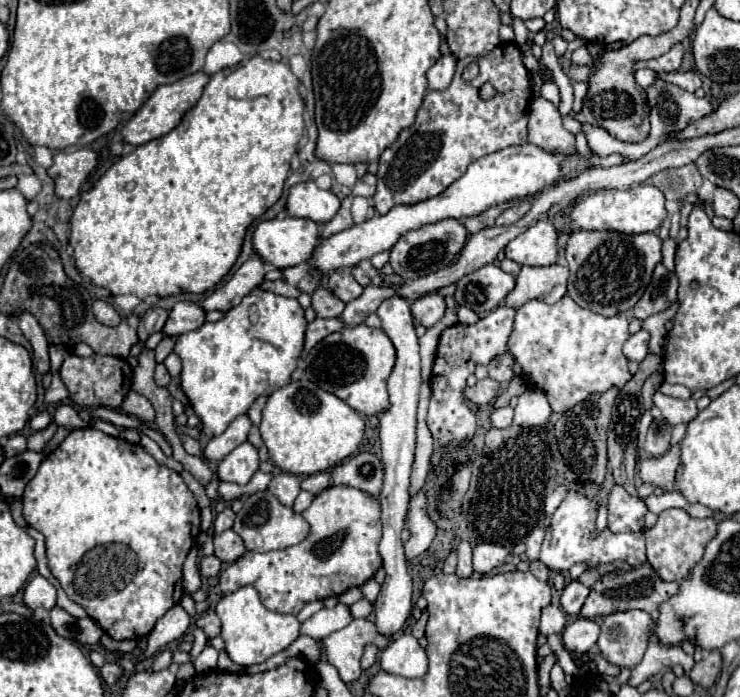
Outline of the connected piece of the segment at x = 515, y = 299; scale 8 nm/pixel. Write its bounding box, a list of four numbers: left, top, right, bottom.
[505,264,569,308]

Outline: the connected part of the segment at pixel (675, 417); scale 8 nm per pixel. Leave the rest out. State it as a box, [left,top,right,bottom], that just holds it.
[653,392,697,426]

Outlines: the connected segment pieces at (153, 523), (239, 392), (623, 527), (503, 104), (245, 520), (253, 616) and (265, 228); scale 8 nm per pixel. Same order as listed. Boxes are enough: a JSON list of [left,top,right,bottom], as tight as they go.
[[23,428,201,640],[173,288,307,438],[609,482,653,532],[373,42,531,214],[233,490,309,552],[217,586,299,666],[253,216,319,268]]

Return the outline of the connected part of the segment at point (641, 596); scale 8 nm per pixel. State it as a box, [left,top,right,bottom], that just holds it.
[581,562,679,624]

